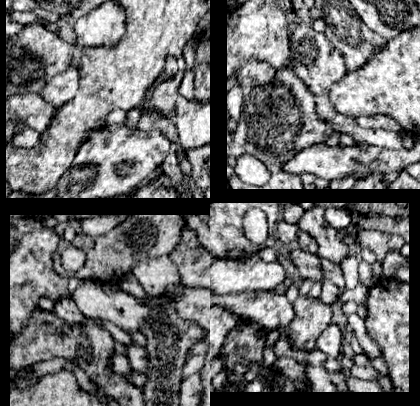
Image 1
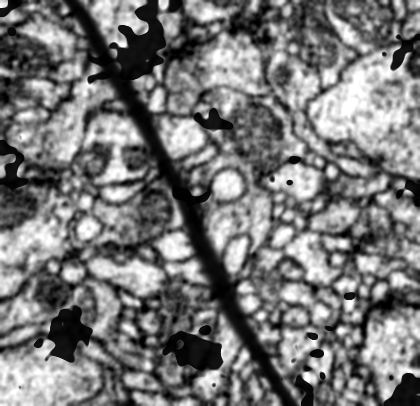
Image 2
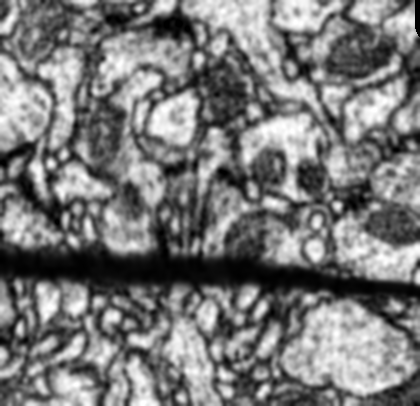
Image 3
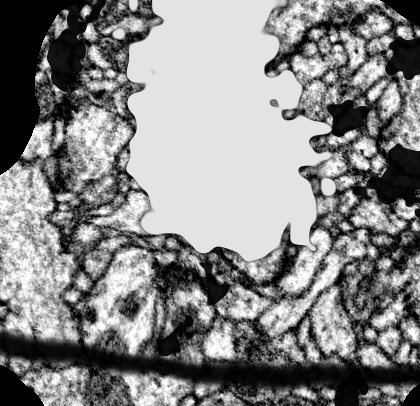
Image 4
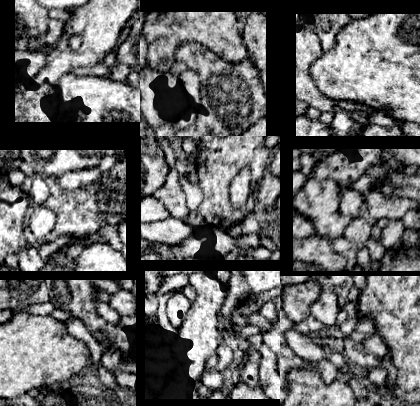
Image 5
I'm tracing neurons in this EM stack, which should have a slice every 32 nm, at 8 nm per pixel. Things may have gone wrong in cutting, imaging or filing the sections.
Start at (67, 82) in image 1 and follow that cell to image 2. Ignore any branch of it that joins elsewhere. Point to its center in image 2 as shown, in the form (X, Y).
(66, 73)

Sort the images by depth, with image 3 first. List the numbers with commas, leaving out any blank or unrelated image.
3, 5, 2, 1, 4

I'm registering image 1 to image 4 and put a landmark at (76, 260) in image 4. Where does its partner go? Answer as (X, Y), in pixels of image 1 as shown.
(144, 104)

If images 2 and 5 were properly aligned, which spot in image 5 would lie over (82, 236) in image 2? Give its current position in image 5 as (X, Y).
(37, 231)

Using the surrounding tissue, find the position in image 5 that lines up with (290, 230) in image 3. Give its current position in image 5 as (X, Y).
(68, 198)

